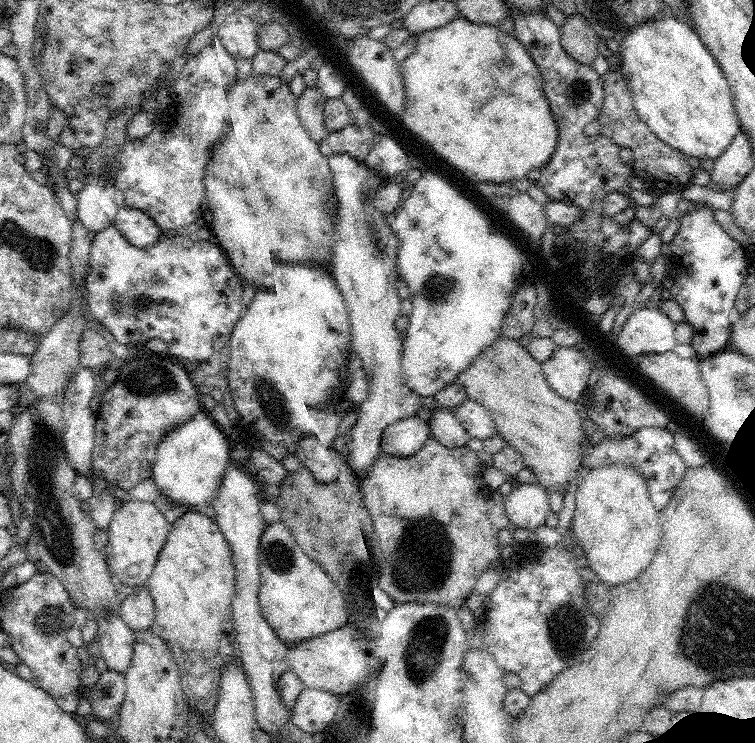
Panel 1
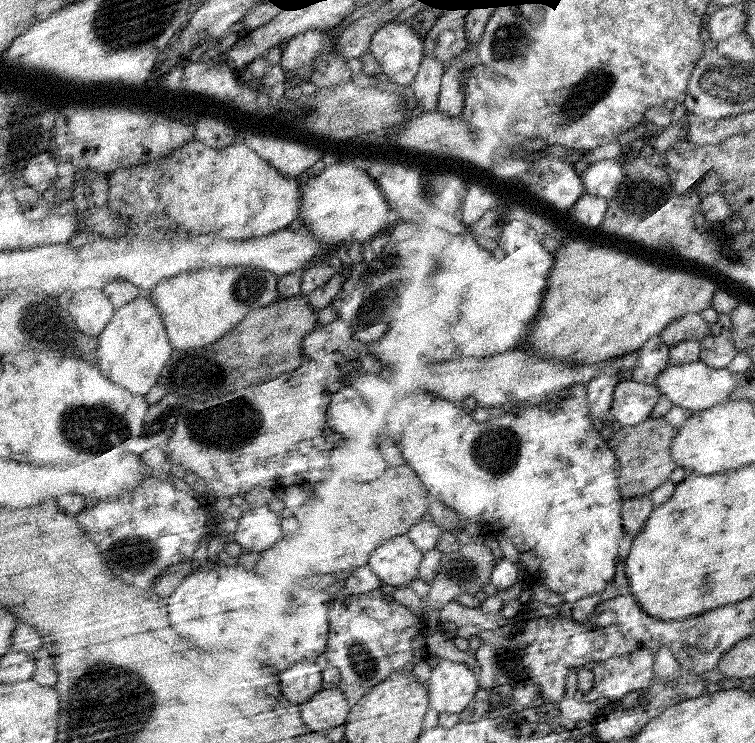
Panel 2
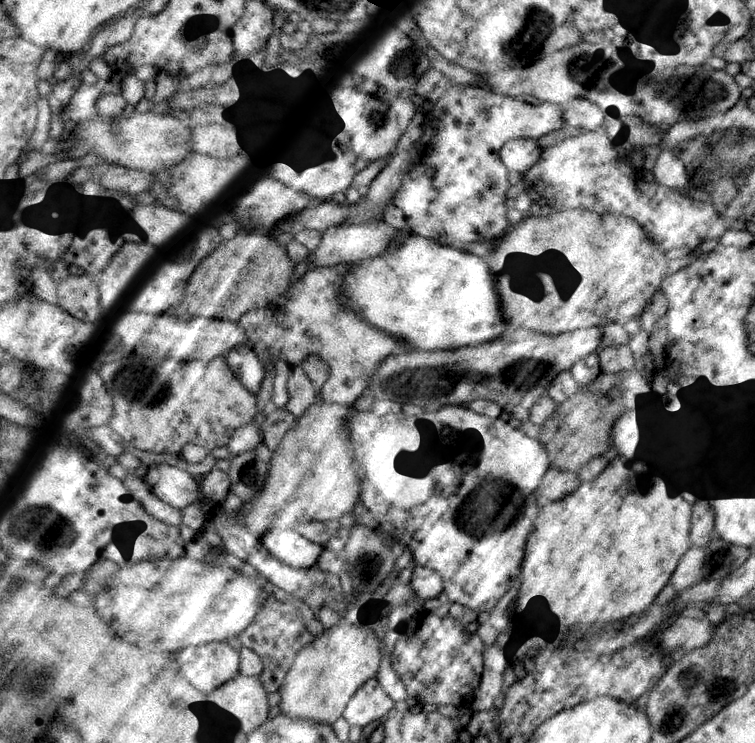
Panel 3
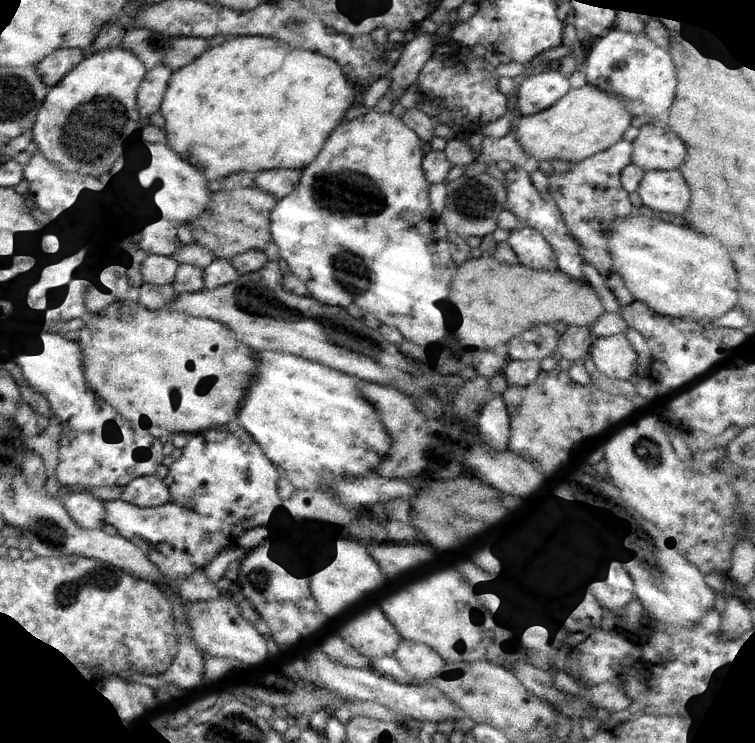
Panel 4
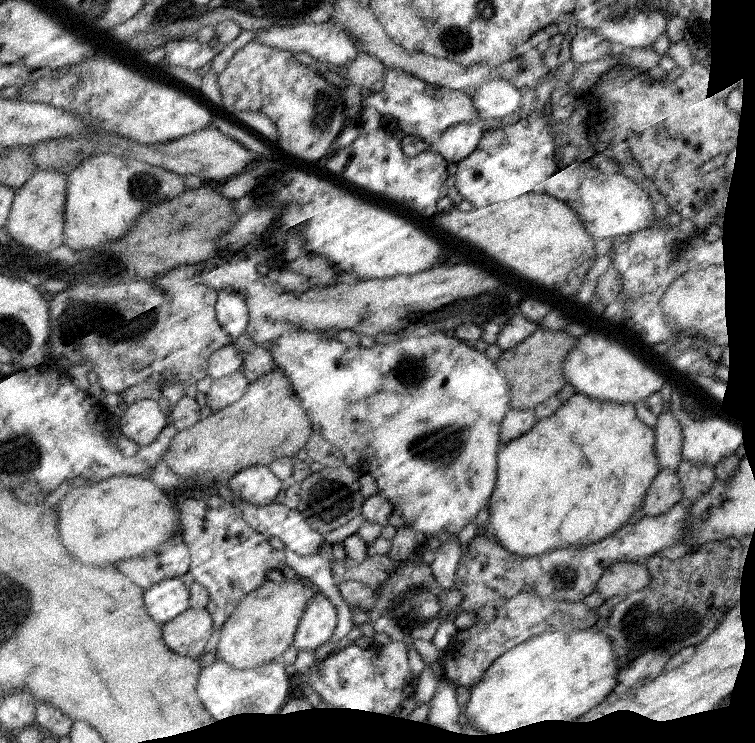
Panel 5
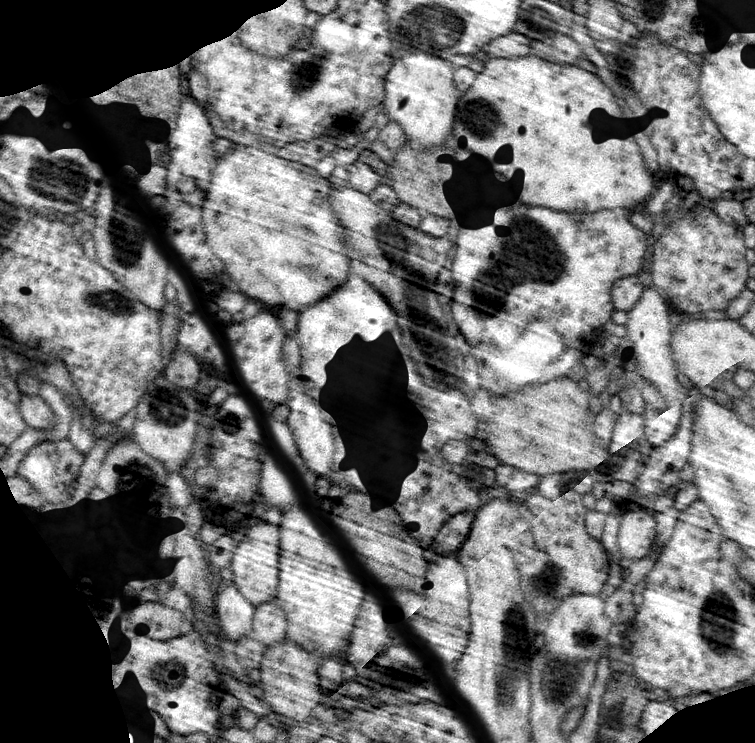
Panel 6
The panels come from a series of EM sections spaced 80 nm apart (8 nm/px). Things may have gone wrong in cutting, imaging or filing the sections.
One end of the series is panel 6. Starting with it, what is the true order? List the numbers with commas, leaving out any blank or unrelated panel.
6, 3, 4, 5, 1, 2

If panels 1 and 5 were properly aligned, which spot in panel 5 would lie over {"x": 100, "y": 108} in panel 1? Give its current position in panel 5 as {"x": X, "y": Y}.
{"x": 587, "y": 117}

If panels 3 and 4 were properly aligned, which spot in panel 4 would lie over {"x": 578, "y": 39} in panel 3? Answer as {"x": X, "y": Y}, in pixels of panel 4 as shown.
{"x": 44, "y": 565}

